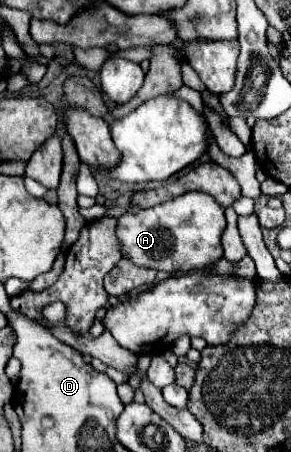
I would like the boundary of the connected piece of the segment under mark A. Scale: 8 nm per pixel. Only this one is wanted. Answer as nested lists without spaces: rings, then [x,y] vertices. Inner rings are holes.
[[[187,192],[177,200],[169,200],[169,204],[159,204],[157,208],[137,214],[123,214],[117,222],[117,238],[121,240],[123,256],[147,268],[177,274],[179,270],[189,272],[207,268],[223,256],[221,232],[225,230],[225,214],[211,196],[201,192]]]

